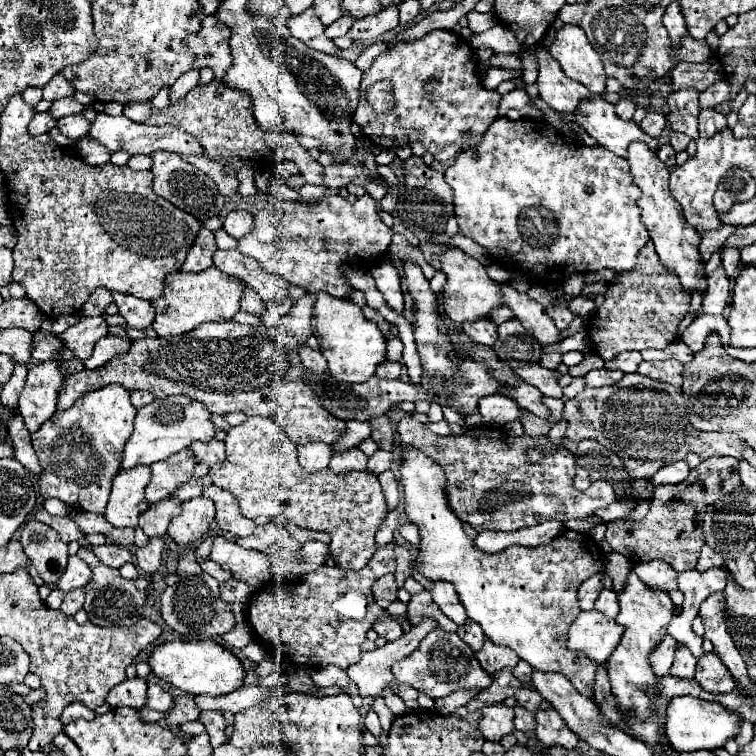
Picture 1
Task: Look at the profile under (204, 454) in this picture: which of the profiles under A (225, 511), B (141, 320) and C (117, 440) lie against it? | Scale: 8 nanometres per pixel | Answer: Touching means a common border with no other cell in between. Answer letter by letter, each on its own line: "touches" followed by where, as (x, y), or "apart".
A: apart
B: apart
C: apart

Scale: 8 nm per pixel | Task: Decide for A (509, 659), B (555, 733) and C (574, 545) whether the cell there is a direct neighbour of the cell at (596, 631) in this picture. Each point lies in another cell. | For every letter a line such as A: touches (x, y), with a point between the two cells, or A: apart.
A: apart
B: apart
C: touches (574, 650)

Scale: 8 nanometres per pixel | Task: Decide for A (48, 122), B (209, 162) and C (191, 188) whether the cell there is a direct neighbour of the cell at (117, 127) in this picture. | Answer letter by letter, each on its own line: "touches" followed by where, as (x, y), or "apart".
A: apart
B: touches (173, 125)
C: touches (169, 152)

